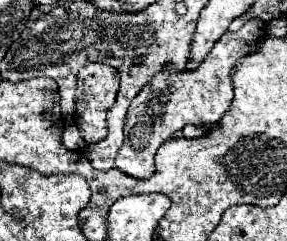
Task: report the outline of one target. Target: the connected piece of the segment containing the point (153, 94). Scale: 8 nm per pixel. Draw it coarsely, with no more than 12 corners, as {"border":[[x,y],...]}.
{"border":[[265,21],[223,33],[197,69],[165,65],[125,117],[115,167],[153,175],[187,123],[217,123]]}

